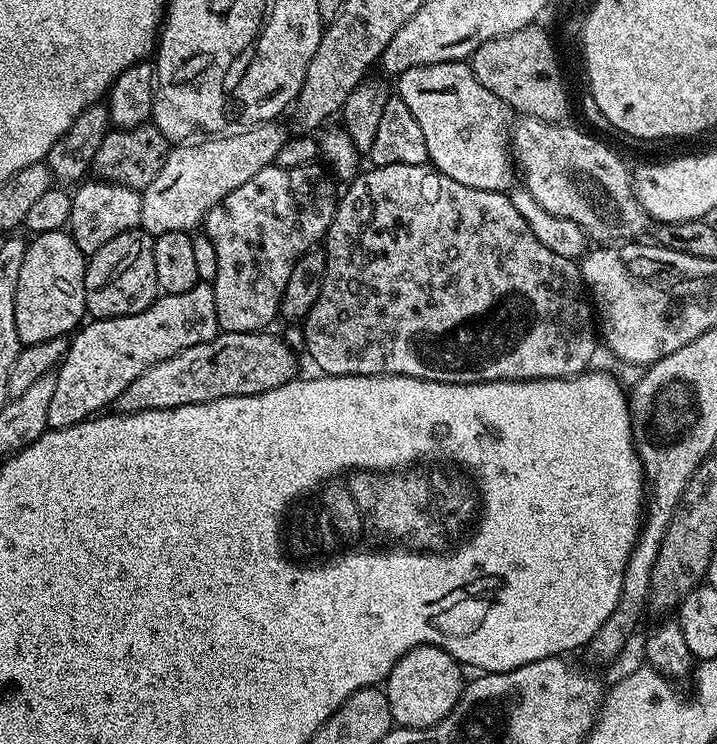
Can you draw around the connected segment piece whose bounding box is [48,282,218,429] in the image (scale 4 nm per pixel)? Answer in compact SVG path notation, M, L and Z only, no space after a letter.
M198 282L182 294L161 295L138 314L96 318L88 323L71 337L68 351L55 369L56 381L48 411L49 429L65 428L107 409L104 407L115 402L138 374L218 335L216 303L208 282Z

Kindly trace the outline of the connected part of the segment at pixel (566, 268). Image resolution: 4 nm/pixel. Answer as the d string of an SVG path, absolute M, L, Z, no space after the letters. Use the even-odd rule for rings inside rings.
M431 163L427 164L391 164L390 166L369 167L369 172L361 171L354 180L347 185L348 193L339 197L336 212L332 215L332 225L322 241L322 255L324 257L324 281L320 284L320 293L307 316L302 321L304 327L304 344L308 347L308 356L317 364L319 371L325 376L409 376L419 380L433 380L443 384L478 384L485 380L567 380L570 376L578 376L589 367L592 355L598 348L598 336L592 333L588 326L588 312L584 309L584 300L580 297L582 292L582 277L576 260L562 258L562 254L554 254L554 250L542 246L538 238L526 226L526 222L520 214L513 212L512 201L503 192L491 192L490 190L478 190L470 186L462 186L462 182L454 182L454 178L446 178Z

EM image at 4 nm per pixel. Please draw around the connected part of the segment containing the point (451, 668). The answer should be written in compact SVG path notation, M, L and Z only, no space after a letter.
M420 644L408 651L402 659L392 668L386 681L386 691L390 702L390 714L393 721L401 728L433 728L458 702L460 693L466 683L465 677L460 677L461 665L446 650L436 648L432 644Z

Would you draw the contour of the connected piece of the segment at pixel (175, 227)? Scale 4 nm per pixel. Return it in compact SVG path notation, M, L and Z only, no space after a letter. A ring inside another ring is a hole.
M265 122L227 134L204 134L173 147L156 177L140 192L139 227L153 238L167 232L188 232L195 224L197 227L208 211L242 182L277 163L286 139L278 125Z

